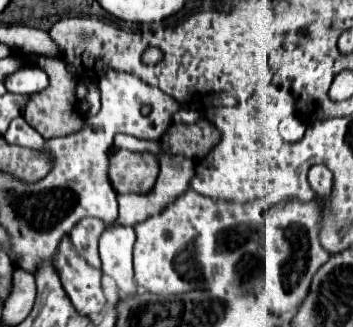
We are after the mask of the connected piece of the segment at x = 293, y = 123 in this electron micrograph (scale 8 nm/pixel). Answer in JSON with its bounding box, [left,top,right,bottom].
[280,117,306,143]

